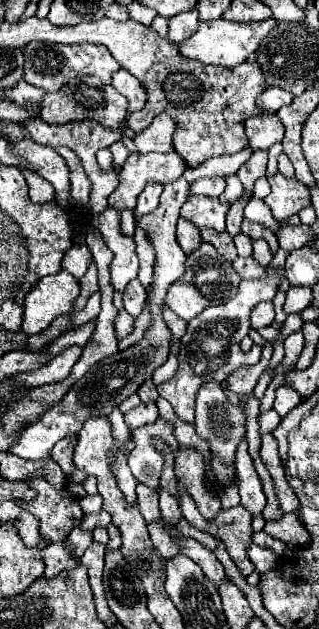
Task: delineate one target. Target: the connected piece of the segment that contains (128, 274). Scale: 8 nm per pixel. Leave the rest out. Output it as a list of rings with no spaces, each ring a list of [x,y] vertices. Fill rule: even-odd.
[[[106,208],[100,214],[98,230],[102,232],[106,246],[114,252],[114,260],[110,264],[112,286],[114,290],[124,292],[126,284],[138,276],[138,256],[136,256],[134,238],[122,234],[120,212],[114,208]]]

